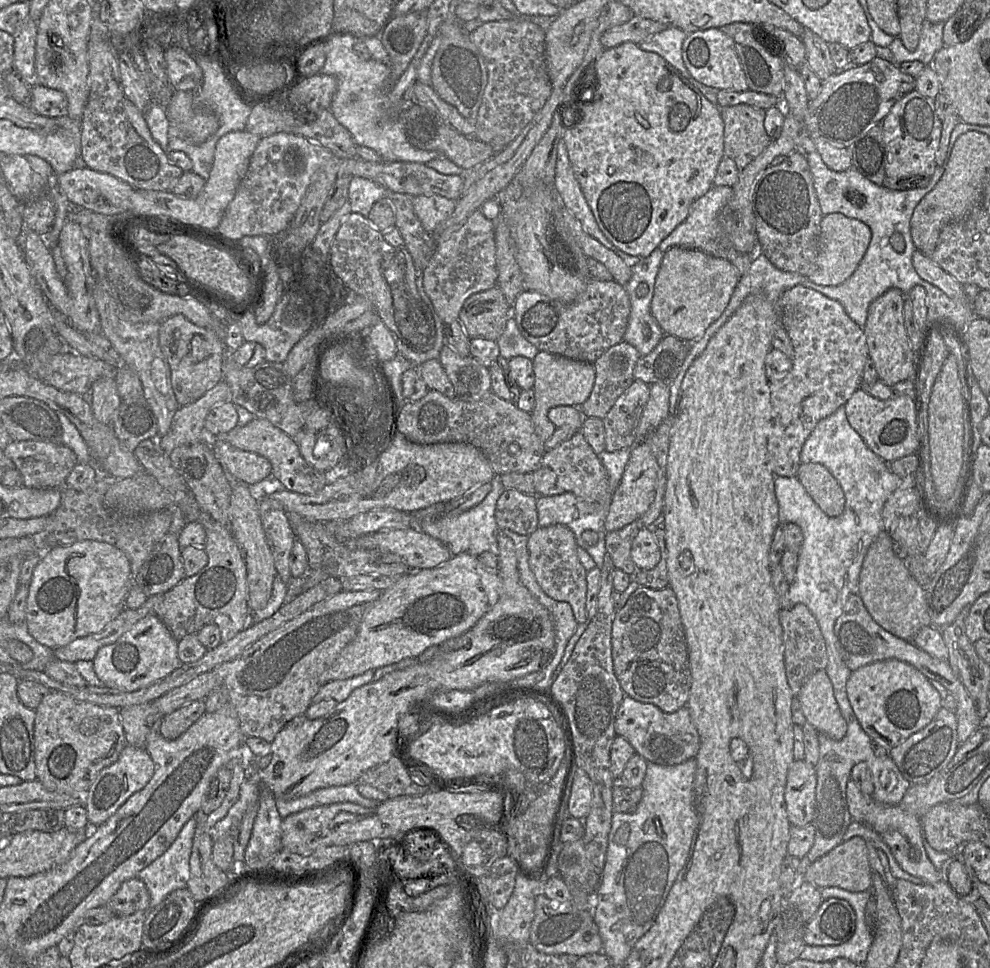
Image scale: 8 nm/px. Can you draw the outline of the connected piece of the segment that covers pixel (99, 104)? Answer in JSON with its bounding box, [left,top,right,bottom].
[80,3,184,191]

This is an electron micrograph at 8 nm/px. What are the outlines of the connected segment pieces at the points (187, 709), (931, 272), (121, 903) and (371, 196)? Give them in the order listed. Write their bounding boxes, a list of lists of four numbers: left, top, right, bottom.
[[159,700,205,740],[912,250,967,300],[106,878,150,916],[348,176,386,217]]

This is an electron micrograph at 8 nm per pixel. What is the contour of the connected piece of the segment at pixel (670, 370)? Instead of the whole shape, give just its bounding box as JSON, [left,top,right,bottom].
[634,334,689,386]

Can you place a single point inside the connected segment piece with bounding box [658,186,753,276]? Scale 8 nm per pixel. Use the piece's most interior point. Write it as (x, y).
(701, 230)

